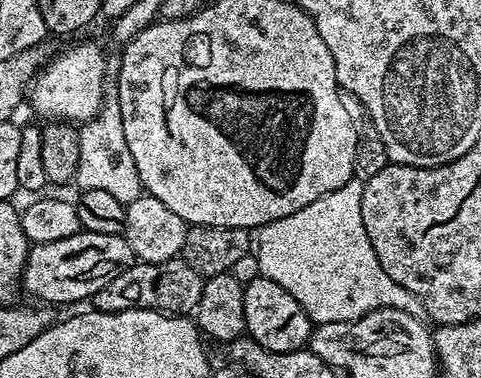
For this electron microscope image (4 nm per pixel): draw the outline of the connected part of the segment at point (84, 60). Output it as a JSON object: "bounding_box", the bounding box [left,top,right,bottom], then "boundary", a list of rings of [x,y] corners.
{"bounding_box":[28,42,106,124],"boundary":[[[82,42],[80,44],[74,44],[68,47],[66,50],[62,51],[60,54],[56,53],[37,71],[36,77],[33,78],[32,85],[28,90],[28,102],[32,104],[33,108],[42,116],[46,116],[45,119],[48,120],[59,120],[67,121],[72,124],[83,124],[90,121],[96,115],[100,113],[100,108],[103,105],[103,100],[106,96],[106,91],[104,91],[104,70],[106,68],[106,62],[104,60],[104,54],[101,48],[94,42]]]}

